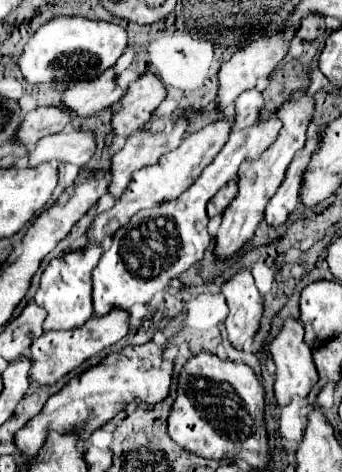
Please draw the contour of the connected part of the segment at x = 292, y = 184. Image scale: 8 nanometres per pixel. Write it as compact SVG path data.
M318 136L314 140L308 140L306 146L300 152L296 152L292 164L288 166L288 172L286 172L282 186L278 188L278 192L270 198L270 202L266 206L264 218L266 218L268 226L272 226L272 228L282 226L288 220L288 216L294 212L294 208L298 204L300 176L302 176L304 168L308 166L312 152L316 152L316 148L318 148Z

